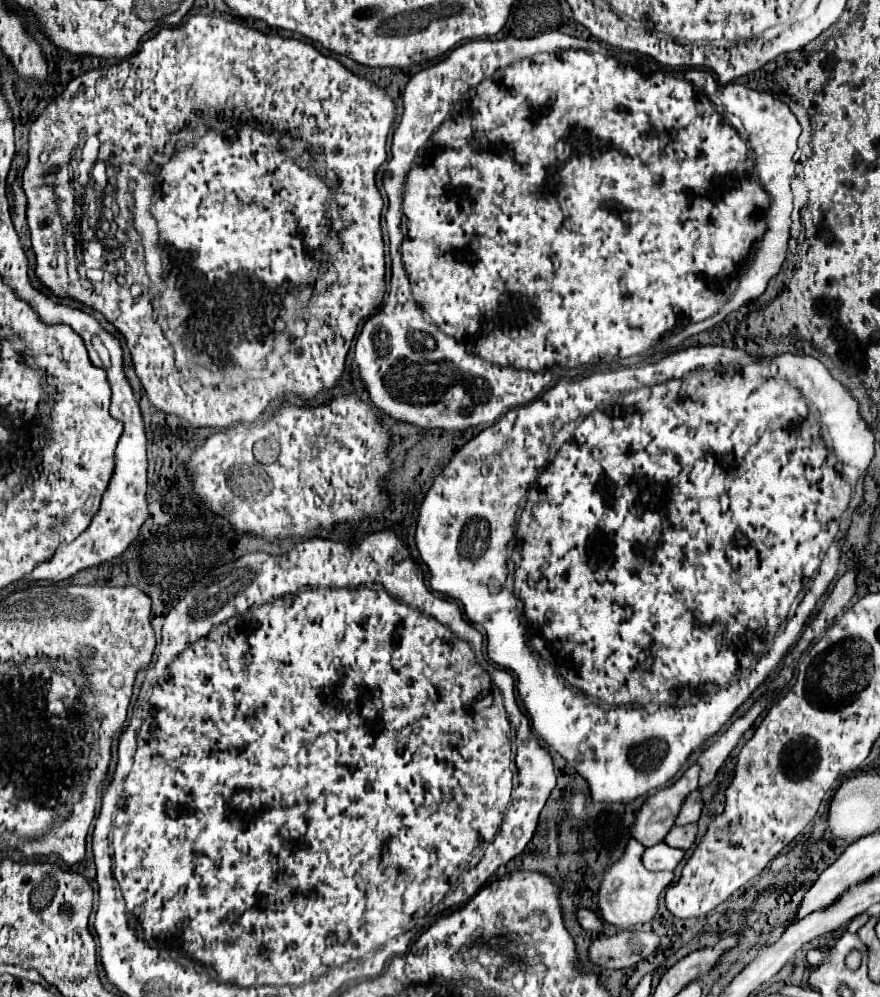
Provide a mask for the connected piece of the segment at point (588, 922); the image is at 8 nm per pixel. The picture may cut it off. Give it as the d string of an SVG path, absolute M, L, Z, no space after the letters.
M580 909L578 911L578 923L586 931L600 931L602 929L602 919L594 911L590 911L590 909Z

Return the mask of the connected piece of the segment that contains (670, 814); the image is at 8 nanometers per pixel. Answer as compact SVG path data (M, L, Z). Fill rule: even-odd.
M692 765L674 785L660 789L646 799L632 827L634 839L638 839L646 847L664 841L666 831L674 827L684 799L688 797L688 793L698 789L698 773L700 765Z

